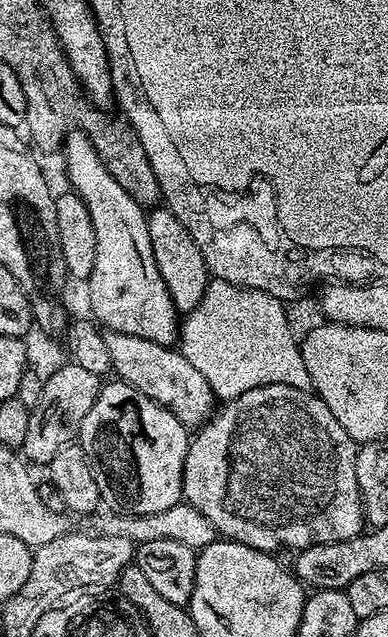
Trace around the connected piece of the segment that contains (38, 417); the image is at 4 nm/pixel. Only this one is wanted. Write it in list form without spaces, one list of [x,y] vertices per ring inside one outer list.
[[[74,363],[63,364],[53,375],[49,375],[37,405],[30,409],[29,428],[21,447],[22,456],[32,466],[47,466],[61,447],[72,444],[78,438],[81,423],[85,415],[89,415],[89,407],[93,407],[100,388],[100,377],[84,371]]]

